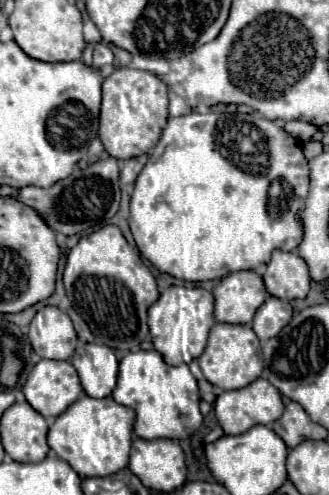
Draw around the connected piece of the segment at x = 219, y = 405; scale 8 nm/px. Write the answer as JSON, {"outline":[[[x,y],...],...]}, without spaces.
{"outline":[[[260,377],[238,391],[226,391],[226,393],[218,395],[214,409],[216,409],[216,417],[218,417],[218,423],[222,425],[224,433],[240,435],[240,431],[248,431],[248,427],[254,427],[256,423],[268,425],[268,423],[274,423],[276,419],[280,419],[280,415],[284,411],[284,403],[282,403],[280,391],[268,379]]]}

